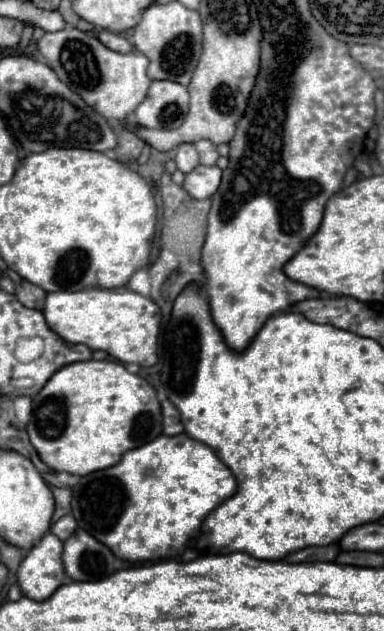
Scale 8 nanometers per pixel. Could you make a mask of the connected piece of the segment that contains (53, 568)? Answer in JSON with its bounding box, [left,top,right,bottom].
[17,532,65,600]

